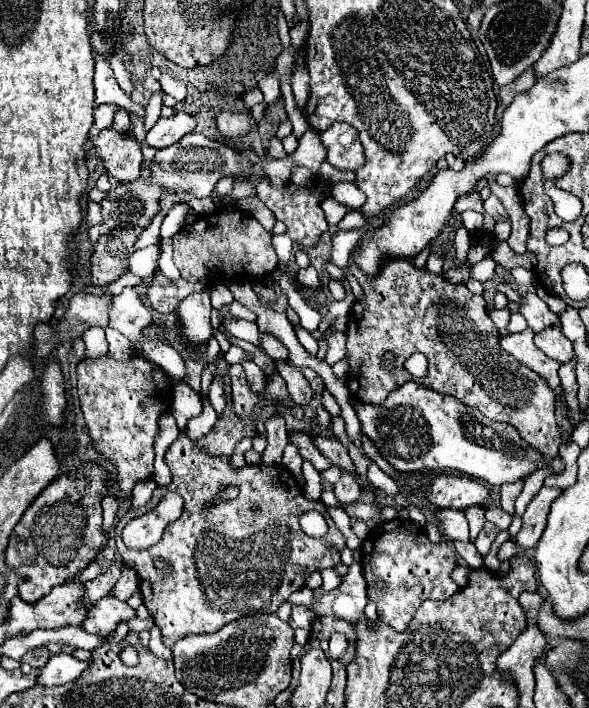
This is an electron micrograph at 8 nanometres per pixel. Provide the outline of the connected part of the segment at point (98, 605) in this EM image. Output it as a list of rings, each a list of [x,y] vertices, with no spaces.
[[[106,595],[92,605],[88,619],[82,623],[82,629],[86,633],[98,635],[100,639],[106,639],[120,621],[130,621],[134,615],[136,611],[128,607],[126,601],[120,601],[114,595]]]

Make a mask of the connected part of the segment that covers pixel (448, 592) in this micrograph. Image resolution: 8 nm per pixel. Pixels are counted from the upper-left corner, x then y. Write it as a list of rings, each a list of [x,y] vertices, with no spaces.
[[[396,517],[396,521],[386,521],[370,529],[368,537],[362,541],[362,569],[364,569],[364,579],[368,583],[368,597],[378,605],[380,623],[386,623],[396,631],[406,631],[416,615],[416,609],[422,605],[424,599],[452,597],[458,591],[456,583],[450,579],[450,573],[454,569],[454,559],[456,553],[444,541],[438,545],[430,543],[424,529],[412,523],[410,519]]]

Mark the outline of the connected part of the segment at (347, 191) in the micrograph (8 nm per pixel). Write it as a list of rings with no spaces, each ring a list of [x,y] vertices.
[[[338,183],[332,187],[332,197],[342,203],[348,205],[350,209],[360,209],[364,203],[364,193],[354,185],[354,183]]]

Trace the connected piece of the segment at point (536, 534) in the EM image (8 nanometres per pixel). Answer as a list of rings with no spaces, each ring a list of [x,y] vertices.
[[[542,487],[538,491],[538,495],[528,503],[528,509],[522,515],[522,529],[516,535],[516,543],[522,549],[530,549],[538,543],[538,539],[546,527],[546,517],[548,517],[550,505],[560,493],[562,493],[562,489],[558,489],[558,487]]]

